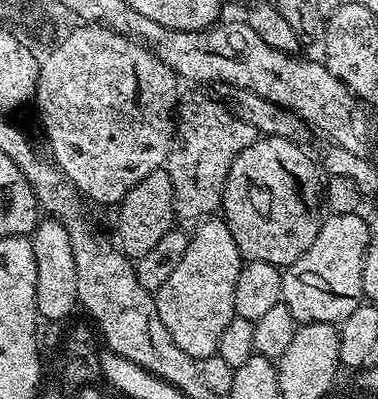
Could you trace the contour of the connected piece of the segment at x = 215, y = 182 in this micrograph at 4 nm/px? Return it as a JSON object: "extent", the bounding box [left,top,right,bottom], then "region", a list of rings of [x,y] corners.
{"extent":[165,96,260,224],"region":[[[209,96],[192,97],[178,107],[175,133],[168,150],[165,169],[173,184],[175,216],[180,223],[198,224],[212,217],[222,207],[225,180],[229,176],[233,160],[238,154],[245,152],[245,148],[249,148],[249,144],[253,144],[260,136],[259,130],[253,128],[250,122],[242,122],[239,117],[230,114],[221,103]]]}

